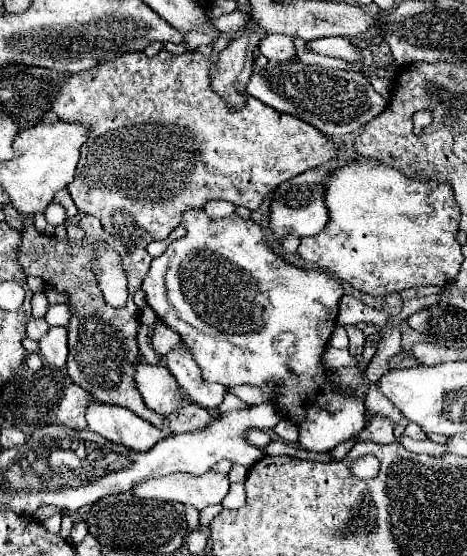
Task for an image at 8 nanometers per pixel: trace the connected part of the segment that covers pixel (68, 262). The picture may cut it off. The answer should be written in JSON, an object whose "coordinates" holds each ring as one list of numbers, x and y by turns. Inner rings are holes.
{"coordinates":[[82,217,78,227,86,231,86,245,76,243,72,239,58,241,56,237,42,235,34,229,34,225,26,225,22,229,22,247,20,247,20,265,26,273,42,277,48,285,54,281,54,289,62,291,68,295,68,303,76,309,76,313,70,319,68,325,68,347,70,347,70,359,66,363,68,375,76,385,80,385,84,391,88,391,94,399,102,403,112,403,126,407,134,411,138,417,150,421,154,427,160,427,164,423,164,417,150,411,144,401,140,391,136,389,134,381,134,367,138,363,138,341,136,341,136,331,138,331,138,307,132,301,134,291,140,287,142,279,148,273,152,257,146,253,146,249,126,249,120,239,110,237,100,221,96,217],[94,243,106,243,108,246,118,251,128,281,129,296,126,305,122,309,110,307,104,301,102,291,98,289,96,275,92,271,90,262,93,258]]}

